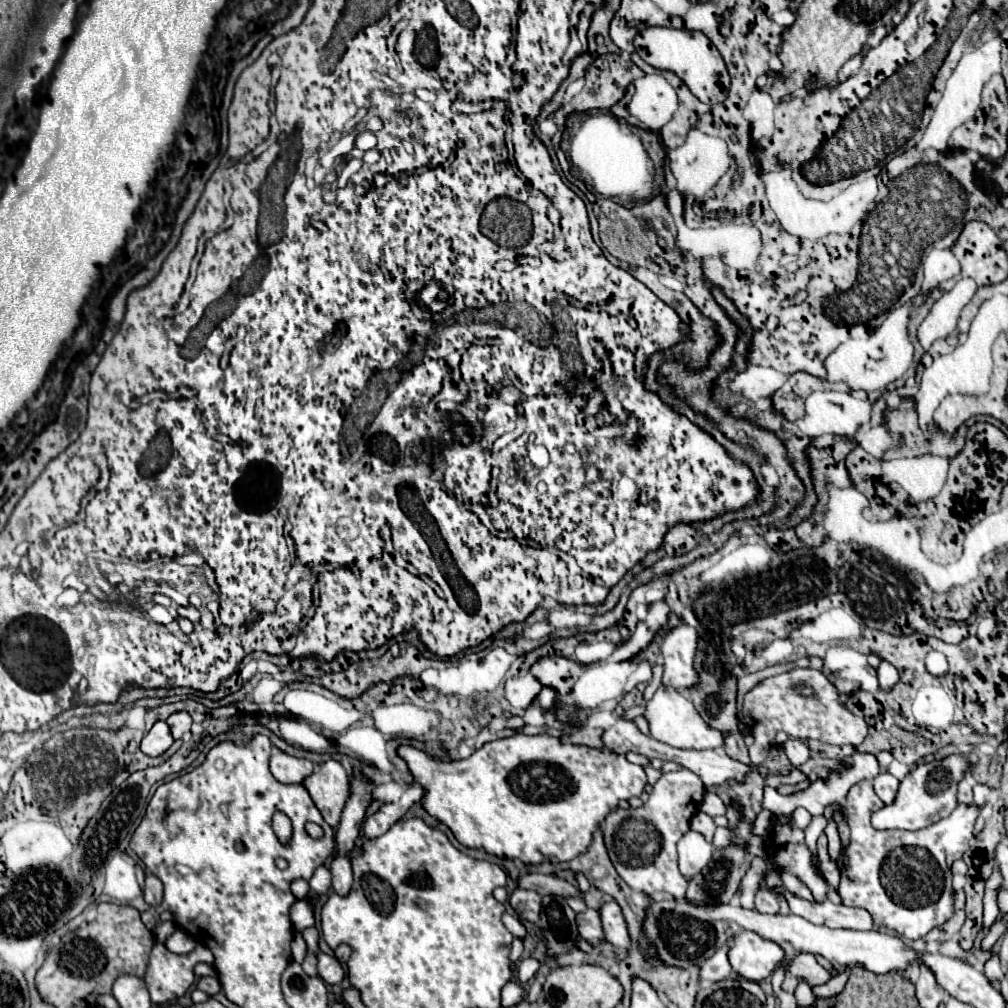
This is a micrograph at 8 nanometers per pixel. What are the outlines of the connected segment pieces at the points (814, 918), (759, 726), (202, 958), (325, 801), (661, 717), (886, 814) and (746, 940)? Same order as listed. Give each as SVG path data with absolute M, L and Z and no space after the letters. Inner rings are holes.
M776 886L772 890L776 896L784 896L790 912L798 914L812 924L826 924L828 928L850 928L850 930L872 930L872 916L862 908L848 908L848 906L836 906L830 900L824 900L816 904L816 900L804 900L800 896L792 896L788 888Z
M794 668L790 672L762 680L758 686L748 690L748 694L744 696L742 718L744 718L744 724L750 728L750 732L756 738L754 744L748 748L750 760L754 764L760 764L760 760L764 760L764 756L768 756L770 742L774 740L778 730L782 730L790 738L798 738L798 740L816 738L826 744L852 744L852 746L860 746L864 742L864 738L868 736L868 724L864 722L864 718L854 716L840 702L838 688L820 670L812 670L812 668ZM796 682L810 684L818 694L816 700L796 696L796 692L792 690L792 686Z
M198 943L196 950L190 954L172 954L170 950L166 950L164 944L154 944L154 950L150 954L150 962L148 962L148 978L144 976L146 984L148 984L148 992L152 996L154 1004L170 1004L176 998L180 998L182 994L186 994L186 990L194 984L194 966L198 962L213 964L214 957L206 946Z
M326 760L318 764L316 772L304 780L304 786L310 792L314 804L332 828L338 826L342 808L350 796L348 780L350 778L338 760Z
M660 686L654 694L652 700L646 702L646 712L644 712L646 720L650 722L650 736L666 742L670 746L676 748L696 748L696 750L706 750L706 748L720 748L724 744L724 738L718 730L710 730L706 728L704 720L700 718L700 714L696 712L696 708L692 706L692 702L680 694L678 690L670 688L670 686Z
M948 756L940 762L930 762L914 768L900 782L896 800L890 806L884 806L882 810L872 814L872 826L878 830L920 830L934 824L936 820L942 820L944 816L950 816L952 810L958 806L956 784L962 780L966 772L968 762L962 756Z
M742 930L732 936L728 960L732 970L746 980L760 982L772 974L776 964L780 964L784 952L778 944L760 938L754 932Z

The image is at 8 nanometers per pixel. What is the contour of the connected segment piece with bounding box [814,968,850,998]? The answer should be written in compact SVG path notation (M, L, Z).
M846 968L844 972L838 972L836 976L830 978L830 982L826 984L820 984L820 986L814 986L814 996L836 996L842 992L846 980L848 980L848 974L850 974L850 968Z

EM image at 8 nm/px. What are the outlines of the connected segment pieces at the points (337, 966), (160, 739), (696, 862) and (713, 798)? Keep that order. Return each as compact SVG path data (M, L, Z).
M318 952L316 958L318 958L318 976L326 984L340 984L344 980L344 968L334 956Z
M158 720L150 732L142 738L140 742L140 750L148 756L160 756L164 750L168 750L168 746L174 742L172 734L170 734L170 728L166 722Z
M686 832L678 842L678 866L686 878L696 876L712 858L714 844L708 842L700 832Z
M706 794L704 796L704 800L702 800L702 804L700 804L700 810L702 812L706 812L708 816L718 816L718 814L722 814L722 800L716 796L716 794Z

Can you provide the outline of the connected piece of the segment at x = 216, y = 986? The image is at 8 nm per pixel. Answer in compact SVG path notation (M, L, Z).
M206 976L206 978L200 978L198 980L198 988L202 990L202 992L206 992L208 996L214 996L216 992L220 992L220 982L216 980L216 978L210 978L210 976Z

